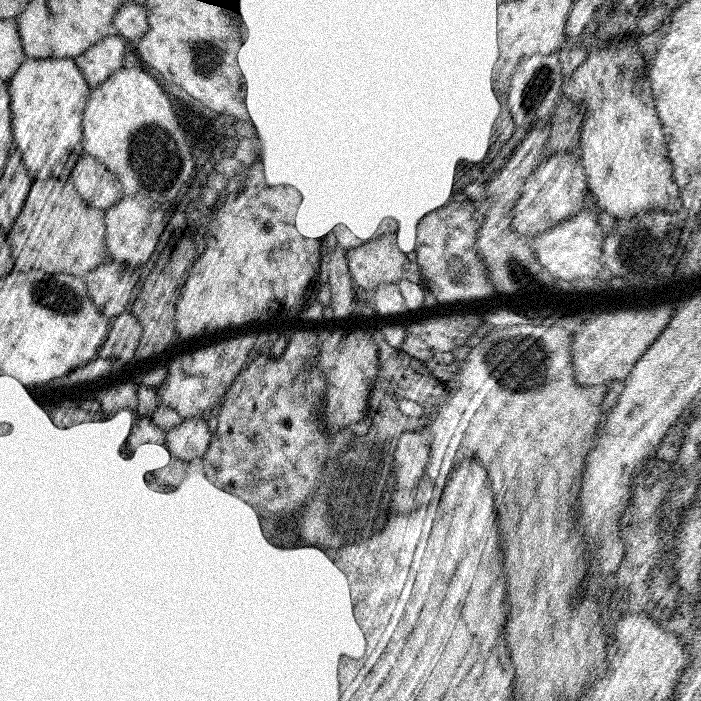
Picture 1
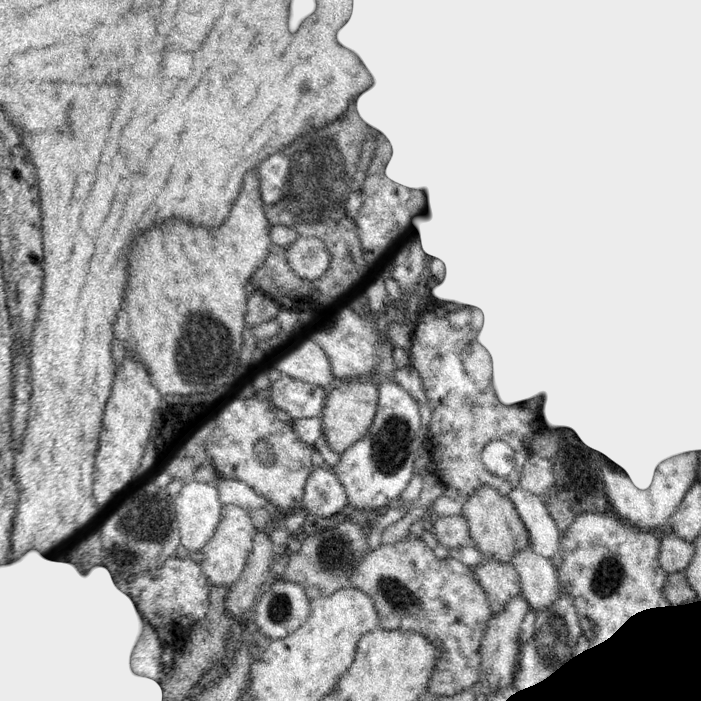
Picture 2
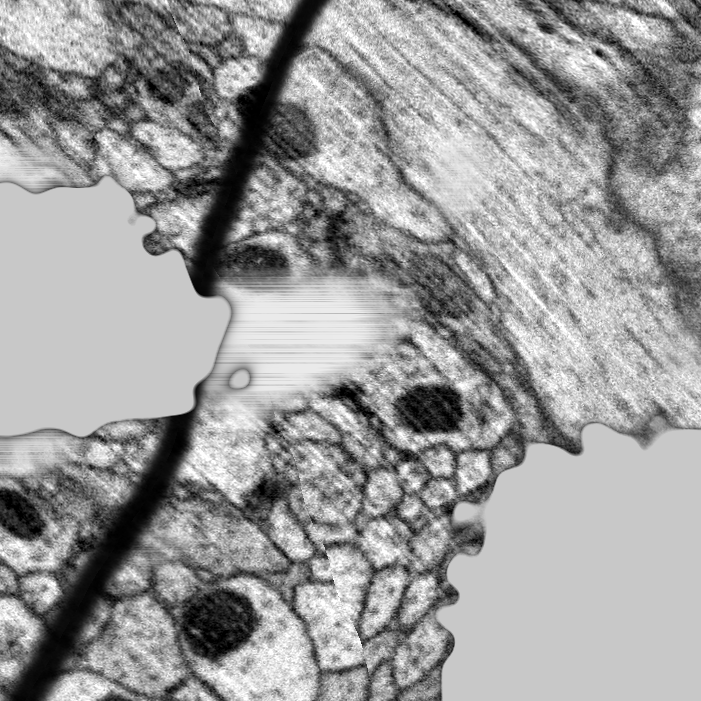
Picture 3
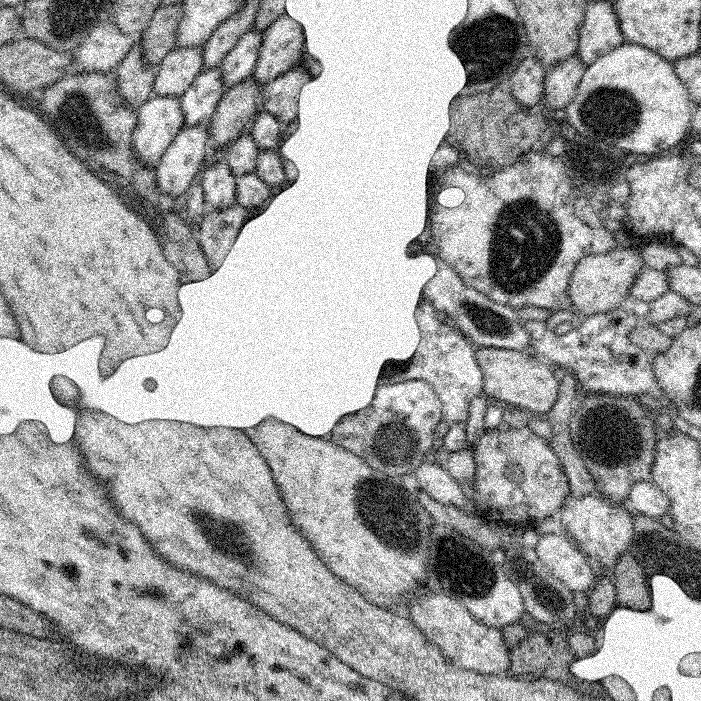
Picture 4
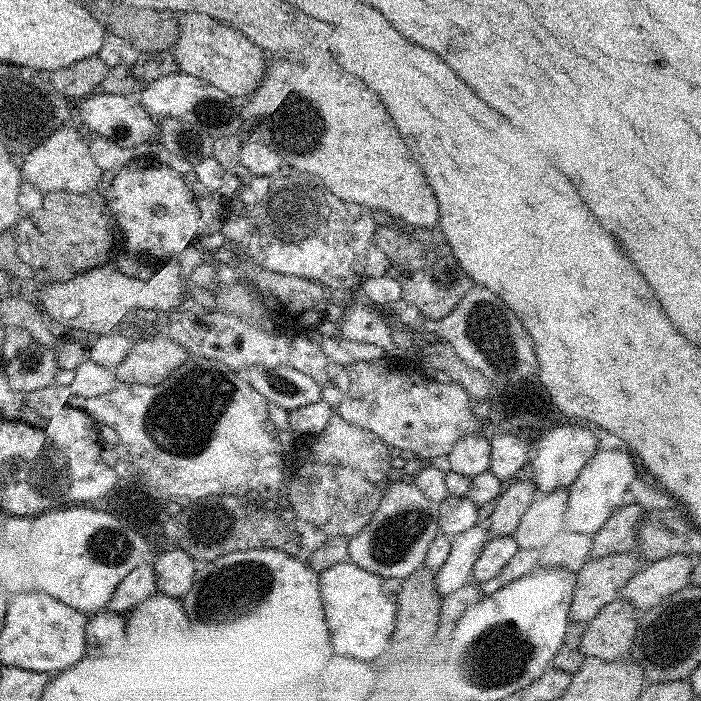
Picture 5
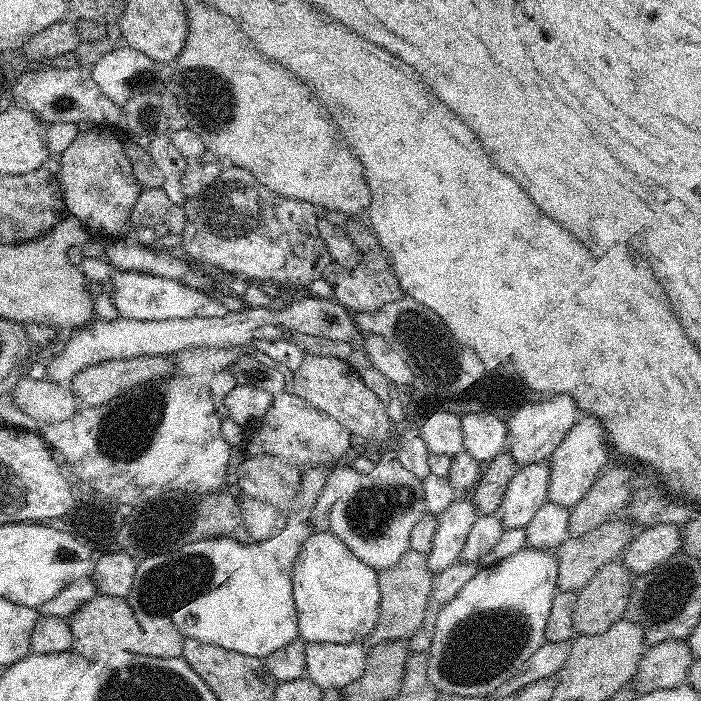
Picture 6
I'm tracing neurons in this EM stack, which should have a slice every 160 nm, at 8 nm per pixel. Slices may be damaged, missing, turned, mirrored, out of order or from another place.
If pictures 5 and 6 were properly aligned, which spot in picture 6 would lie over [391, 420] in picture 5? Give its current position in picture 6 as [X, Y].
[340, 406]

